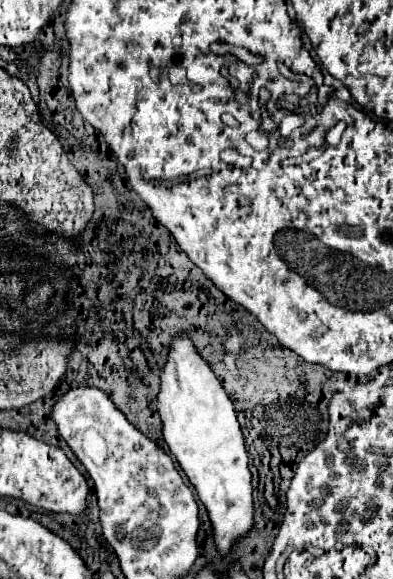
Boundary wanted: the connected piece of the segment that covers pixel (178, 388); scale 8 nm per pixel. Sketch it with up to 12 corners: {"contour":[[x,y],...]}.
{"contour":[[171,335],[163,439],[209,511],[219,555],[253,527],[233,403]]}

